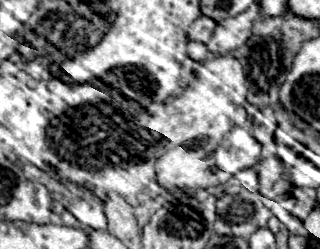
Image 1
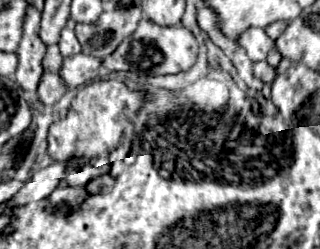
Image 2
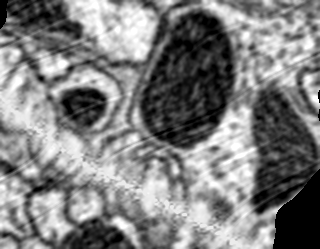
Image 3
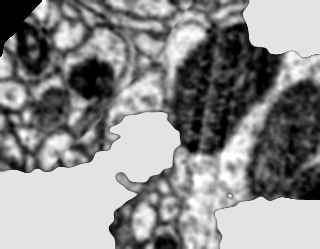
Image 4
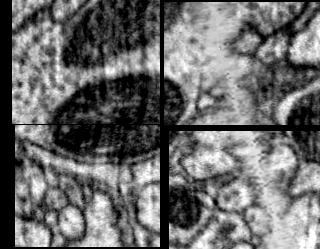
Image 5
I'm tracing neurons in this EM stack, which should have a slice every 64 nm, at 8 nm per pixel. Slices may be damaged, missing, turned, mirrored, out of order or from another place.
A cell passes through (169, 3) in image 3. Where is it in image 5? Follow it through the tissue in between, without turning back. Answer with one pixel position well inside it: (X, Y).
(73, 190)

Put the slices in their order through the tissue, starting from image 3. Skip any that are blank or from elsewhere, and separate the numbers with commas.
3, 5, 2, 4, 1

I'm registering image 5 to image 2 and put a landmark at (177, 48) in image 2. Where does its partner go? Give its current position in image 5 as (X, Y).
(153, 214)

